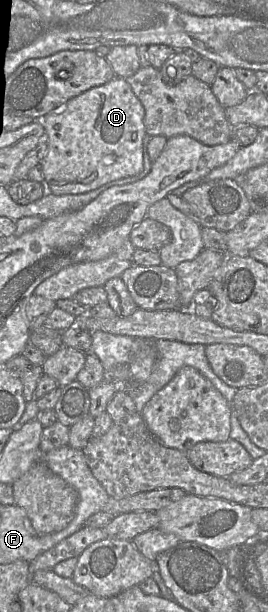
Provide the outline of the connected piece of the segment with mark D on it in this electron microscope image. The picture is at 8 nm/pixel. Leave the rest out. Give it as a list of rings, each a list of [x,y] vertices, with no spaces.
[[[115,76],[42,118],[48,150],[41,160],[44,183],[54,195],[82,194],[143,170],[145,110],[126,79]]]

